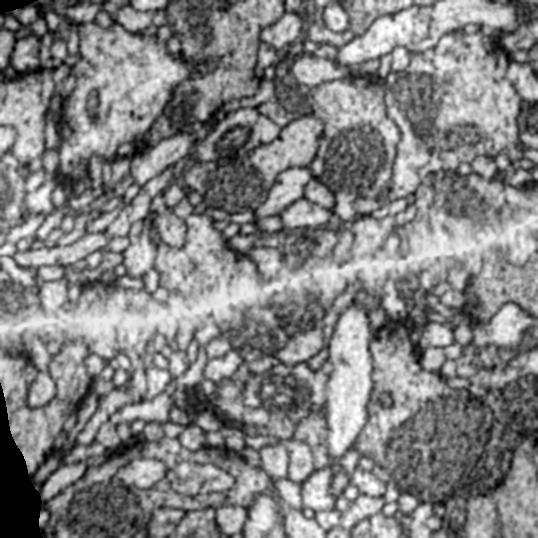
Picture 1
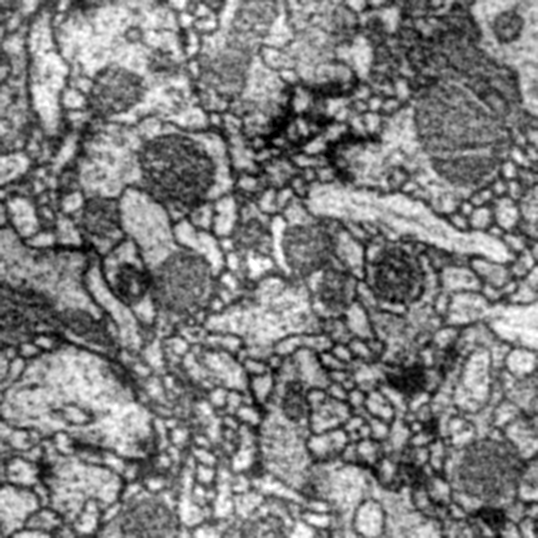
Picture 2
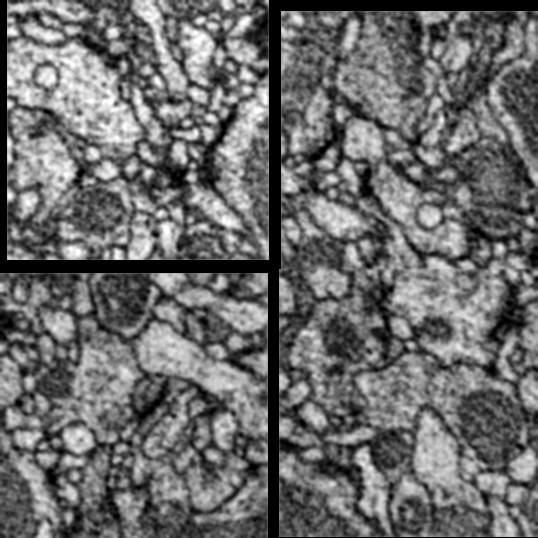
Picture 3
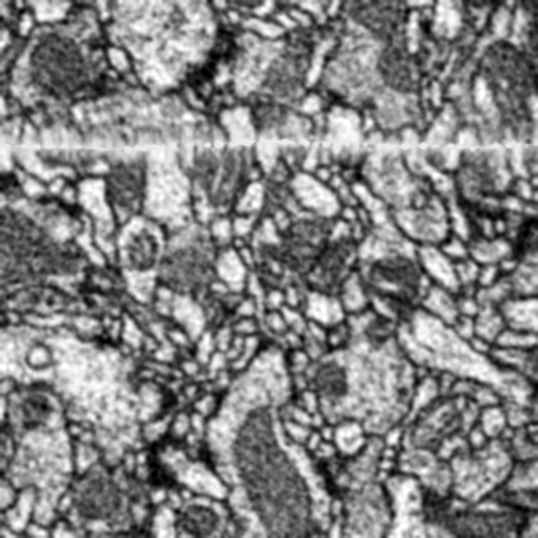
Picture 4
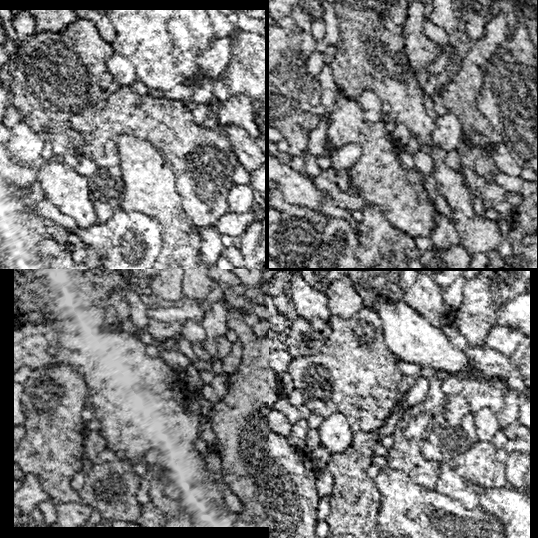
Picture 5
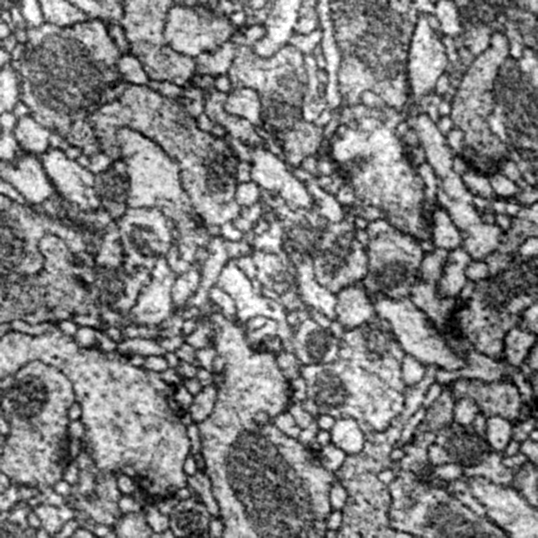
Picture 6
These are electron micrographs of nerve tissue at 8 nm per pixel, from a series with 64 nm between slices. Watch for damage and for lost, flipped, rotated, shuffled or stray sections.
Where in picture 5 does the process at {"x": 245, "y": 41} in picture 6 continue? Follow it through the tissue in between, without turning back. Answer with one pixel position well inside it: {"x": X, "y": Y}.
{"x": 273, "y": 65}

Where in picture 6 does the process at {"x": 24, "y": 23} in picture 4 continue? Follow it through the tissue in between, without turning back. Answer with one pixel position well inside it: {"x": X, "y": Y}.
{"x": 30, "y": 8}

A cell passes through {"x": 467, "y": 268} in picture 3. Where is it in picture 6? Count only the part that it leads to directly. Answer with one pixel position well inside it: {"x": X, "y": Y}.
{"x": 445, "y": 234}

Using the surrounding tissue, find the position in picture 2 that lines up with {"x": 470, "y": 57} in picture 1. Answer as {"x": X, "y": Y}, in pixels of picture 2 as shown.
{"x": 87, "y": 29}

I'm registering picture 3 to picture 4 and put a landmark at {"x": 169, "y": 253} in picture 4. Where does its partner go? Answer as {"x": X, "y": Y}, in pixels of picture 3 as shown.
{"x": 442, "y": 515}

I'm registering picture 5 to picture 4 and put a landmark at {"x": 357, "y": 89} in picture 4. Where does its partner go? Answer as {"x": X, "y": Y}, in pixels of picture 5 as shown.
{"x": 358, "y": 79}

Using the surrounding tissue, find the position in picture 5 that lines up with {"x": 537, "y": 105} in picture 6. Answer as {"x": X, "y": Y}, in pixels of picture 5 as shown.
{"x": 532, "y": 97}

